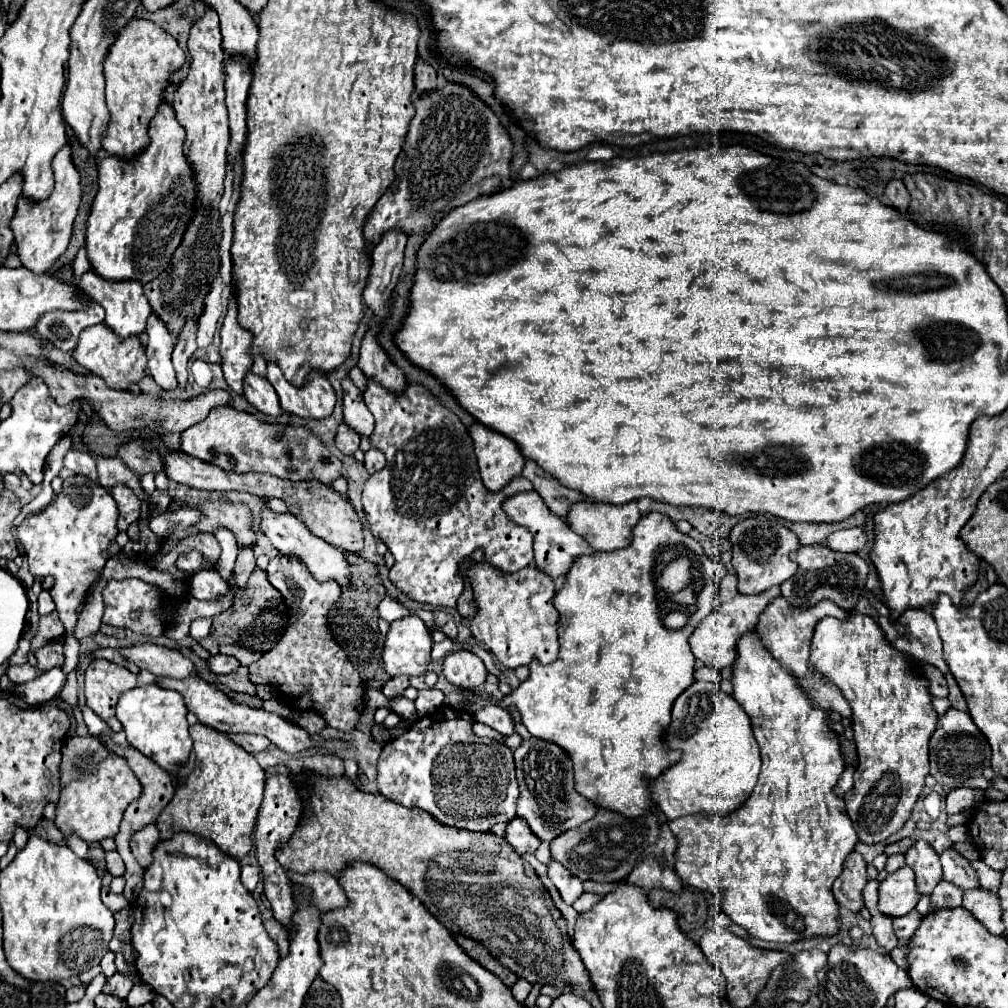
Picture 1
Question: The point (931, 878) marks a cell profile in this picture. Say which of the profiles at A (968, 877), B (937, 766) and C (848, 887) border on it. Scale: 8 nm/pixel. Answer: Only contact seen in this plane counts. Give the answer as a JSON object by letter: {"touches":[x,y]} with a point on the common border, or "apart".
{"A":{"touches":[941,867]},"B":"apart","C":"apart"}

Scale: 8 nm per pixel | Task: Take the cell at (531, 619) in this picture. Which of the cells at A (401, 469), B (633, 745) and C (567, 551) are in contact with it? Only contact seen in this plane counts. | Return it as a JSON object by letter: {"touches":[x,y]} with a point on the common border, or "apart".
{"A":{"touches":[506,573]},"B":{"touches":[557,637]},"C":{"touches":[543,572]}}

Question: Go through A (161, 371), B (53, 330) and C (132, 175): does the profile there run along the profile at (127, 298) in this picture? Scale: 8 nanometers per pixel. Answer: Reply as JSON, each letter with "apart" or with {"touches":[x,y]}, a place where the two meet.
{"A":{"touches":[146,321]},"B":{"touches":[101,306]},"C":{"touches":[115,281]}}

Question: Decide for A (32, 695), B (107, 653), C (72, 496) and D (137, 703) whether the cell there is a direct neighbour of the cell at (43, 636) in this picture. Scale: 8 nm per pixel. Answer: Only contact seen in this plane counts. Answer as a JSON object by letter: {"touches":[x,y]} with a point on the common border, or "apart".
{"A":"apart","B":"apart","C":{"touches":[62,623]},"D":"apart"}

